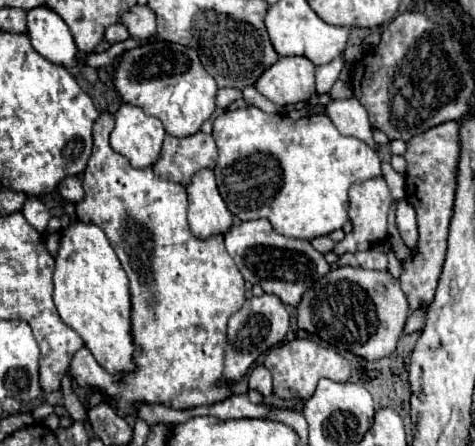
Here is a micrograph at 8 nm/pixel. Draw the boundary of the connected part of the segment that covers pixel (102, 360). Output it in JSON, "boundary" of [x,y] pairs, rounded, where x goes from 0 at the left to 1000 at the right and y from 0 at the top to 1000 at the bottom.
{"boundary":[[[149,500],[128,522],[112,630],[112,670],[133,724],[166,747],[204,814],[234,841],[280,836],[288,823],[280,800],[284,765],[276,747],[272,626],[221,522],[204,504]]]}

